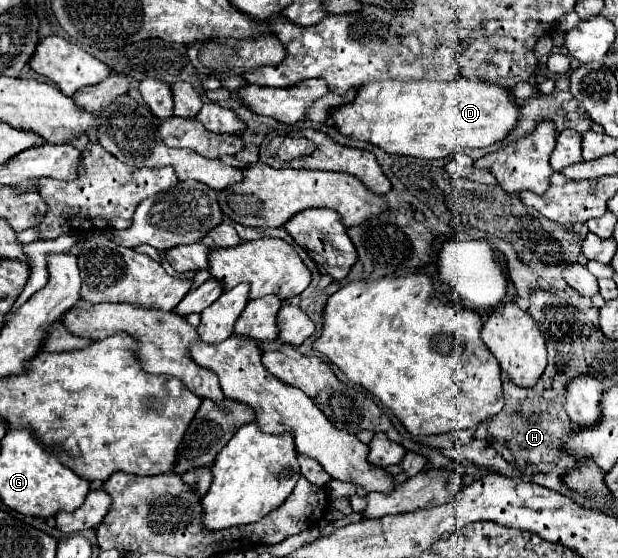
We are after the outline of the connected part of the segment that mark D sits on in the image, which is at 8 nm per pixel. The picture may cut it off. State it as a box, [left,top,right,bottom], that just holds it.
[330,76,518,160]

